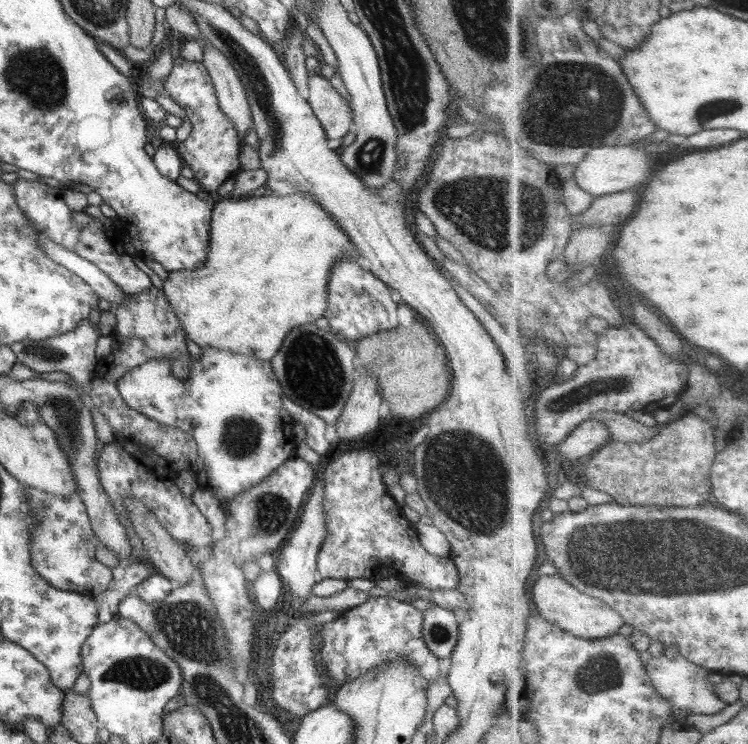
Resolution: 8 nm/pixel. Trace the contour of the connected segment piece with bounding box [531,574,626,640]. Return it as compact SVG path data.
M562 574L542 575L536 577L531 584L531 593L535 601L537 613L544 615L550 622L561 626L564 630L577 634L580 638L601 639L617 635L622 626L626 624L623 613L618 612L613 606L606 604L601 598L574 586Z

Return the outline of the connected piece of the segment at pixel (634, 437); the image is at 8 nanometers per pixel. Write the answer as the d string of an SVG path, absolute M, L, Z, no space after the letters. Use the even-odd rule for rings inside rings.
M600 410L596 414L592 414L590 419L600 419L604 423L608 423L610 432L615 440L622 442L646 442L652 436L660 434L661 426L650 427L644 422L638 422L622 412L614 412L612 410Z

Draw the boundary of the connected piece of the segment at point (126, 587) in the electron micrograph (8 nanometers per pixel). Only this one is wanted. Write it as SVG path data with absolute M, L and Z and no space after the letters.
M145 559L138 563L128 562L119 571L116 571L108 588L102 592L100 610L98 610L98 623L110 622L119 614L118 604L120 599L133 591L135 586L144 582L156 572L153 566Z

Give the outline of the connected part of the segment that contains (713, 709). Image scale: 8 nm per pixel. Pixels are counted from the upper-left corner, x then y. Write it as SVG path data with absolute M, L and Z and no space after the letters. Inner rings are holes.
M662 654L660 657L654 656L647 665L647 670L653 679L654 687L660 690L666 700L673 704L676 710L686 710L696 714L720 714L730 705L726 700L717 694L717 685L710 682L711 671L699 666L697 662L686 658L680 654L675 659L668 658Z

